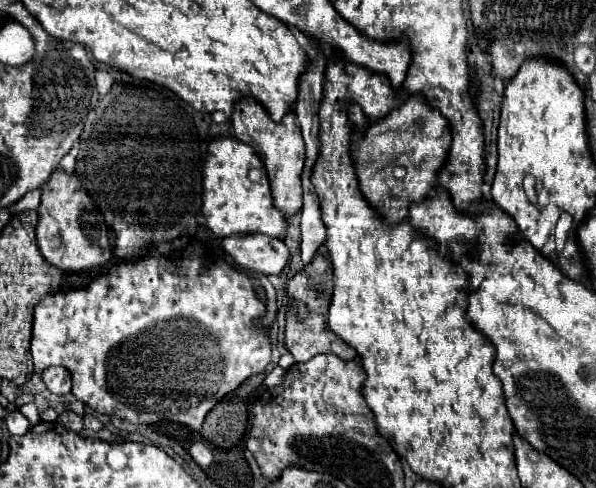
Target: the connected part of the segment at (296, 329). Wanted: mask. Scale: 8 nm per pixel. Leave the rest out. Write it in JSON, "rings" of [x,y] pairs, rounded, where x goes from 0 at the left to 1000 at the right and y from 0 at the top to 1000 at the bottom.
{"rings":[[[532,523],[522,543],[502,555],[482,588],[485,629],[482,629],[482,678],[478,678],[478,707],[485,723],[495,732],[498,744],[512,744],[535,723],[562,723],[572,736],[596,736],[599,719],[572,699],[552,670],[549,670],[549,633],[559,605],[559,547],[542,527]]]}

